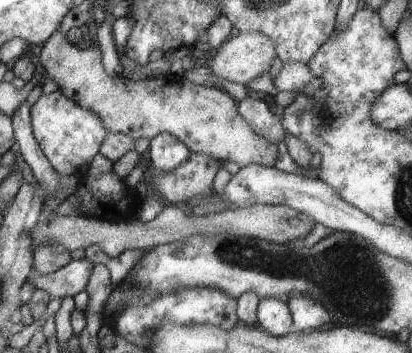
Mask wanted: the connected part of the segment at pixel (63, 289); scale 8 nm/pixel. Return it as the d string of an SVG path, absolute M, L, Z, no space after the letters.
M86 258L72 259L69 264L48 275L33 272L29 281L35 283L38 289L46 290L52 298L73 297L85 290L95 266Z

